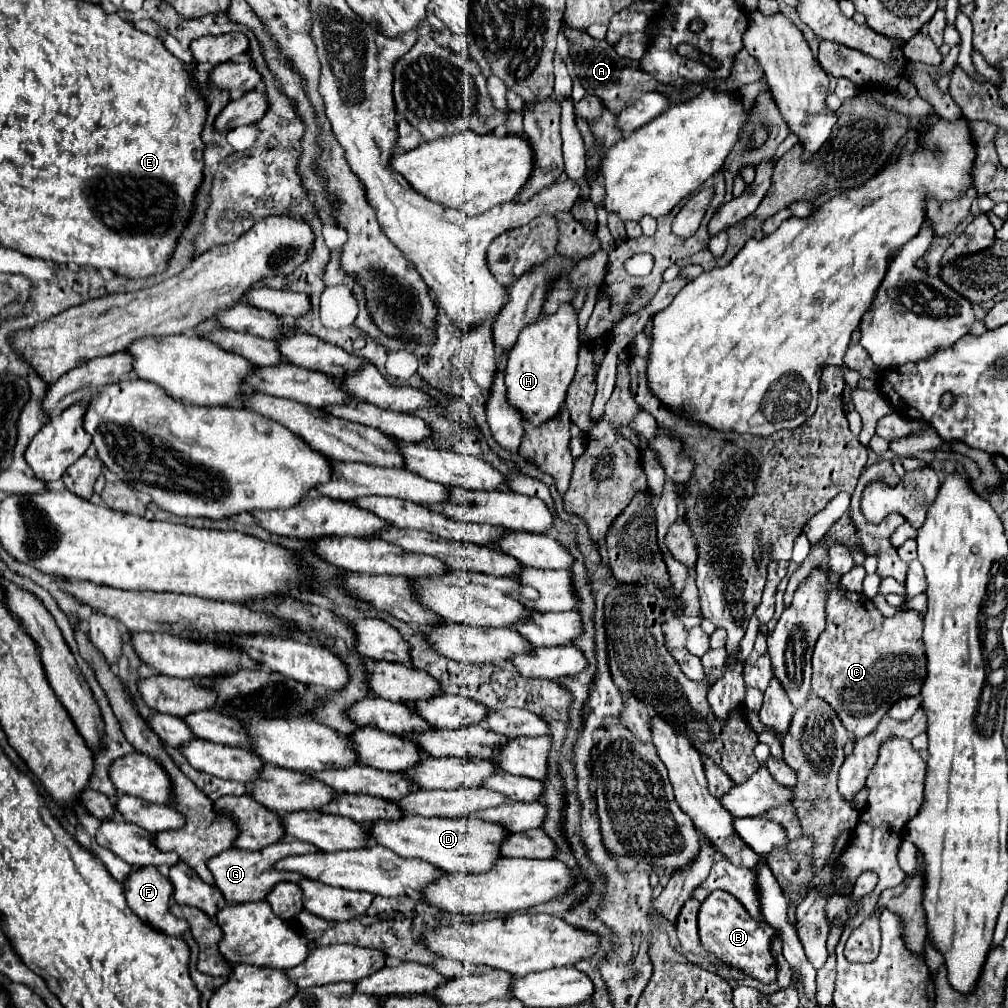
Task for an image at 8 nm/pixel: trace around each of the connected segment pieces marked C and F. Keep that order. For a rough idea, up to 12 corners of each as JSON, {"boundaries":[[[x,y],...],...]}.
{"boundaries":[[[817,546],[831,582],[813,650],[813,692],[855,738],[875,730],[927,676],[923,618],[885,618],[839,586]],[[155,866],[125,880],[129,908],[149,926],[181,936],[169,912],[173,886]]]}

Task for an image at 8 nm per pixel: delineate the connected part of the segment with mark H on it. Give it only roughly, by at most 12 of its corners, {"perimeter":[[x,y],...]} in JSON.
{"perimeter":[[571,304],[527,326],[503,374],[533,426],[555,418],[575,376]]}

